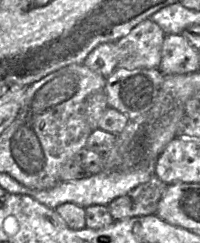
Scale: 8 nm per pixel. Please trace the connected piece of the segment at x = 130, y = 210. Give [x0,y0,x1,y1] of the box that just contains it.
[107,175,167,221]

